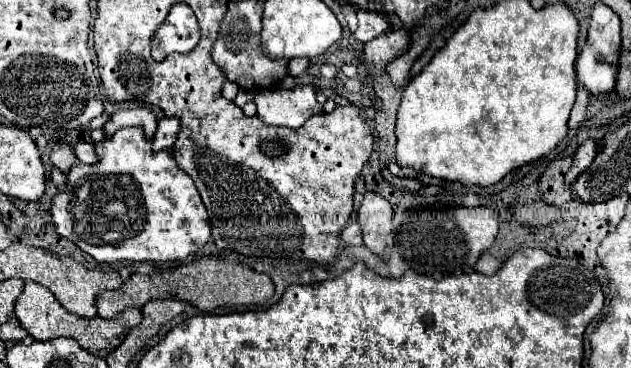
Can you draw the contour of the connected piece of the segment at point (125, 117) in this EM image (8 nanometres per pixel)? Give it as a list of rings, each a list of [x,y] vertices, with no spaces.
[[[133,107],[133,109],[121,109],[109,117],[109,121],[103,125],[105,137],[111,137],[115,131],[123,127],[141,127],[145,131],[145,137],[153,137],[157,129],[157,118],[145,107]]]

